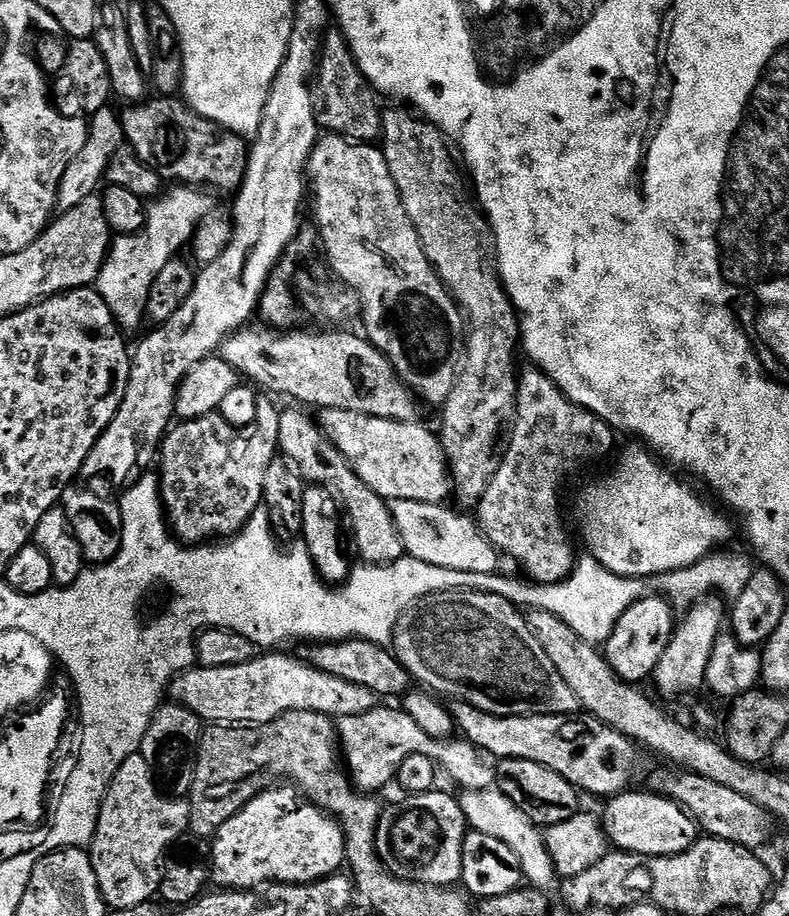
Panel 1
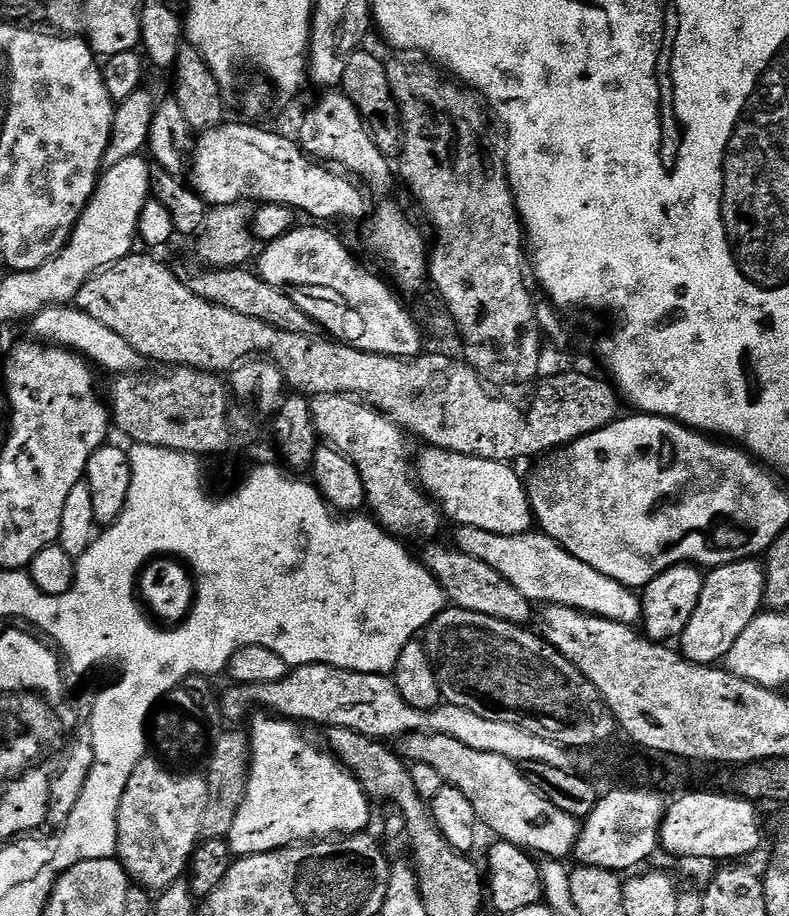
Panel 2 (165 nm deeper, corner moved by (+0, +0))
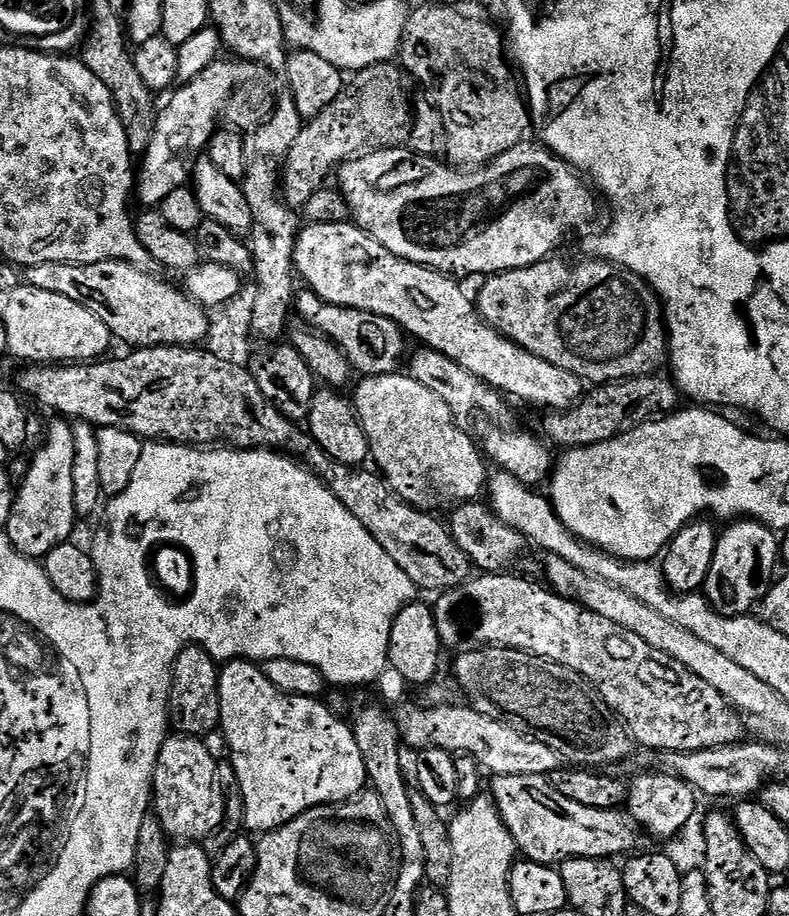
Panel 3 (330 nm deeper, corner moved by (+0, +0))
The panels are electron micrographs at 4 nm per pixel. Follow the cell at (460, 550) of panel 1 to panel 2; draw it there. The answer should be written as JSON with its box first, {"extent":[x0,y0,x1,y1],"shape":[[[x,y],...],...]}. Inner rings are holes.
{"extent":[455,527,641,626],"shape":[[[461,527],[457,532],[460,533],[457,534],[455,543],[460,551],[486,562],[486,566],[511,582],[528,600],[541,600],[541,605],[544,606],[561,604],[590,616],[617,620],[619,624],[629,626],[641,619],[641,599],[633,589],[586,566],[586,562],[574,558],[574,554],[570,554],[539,531],[529,530],[522,536],[503,536],[477,528]]]}

